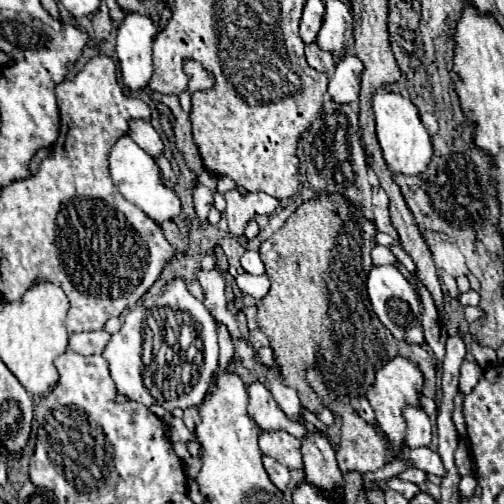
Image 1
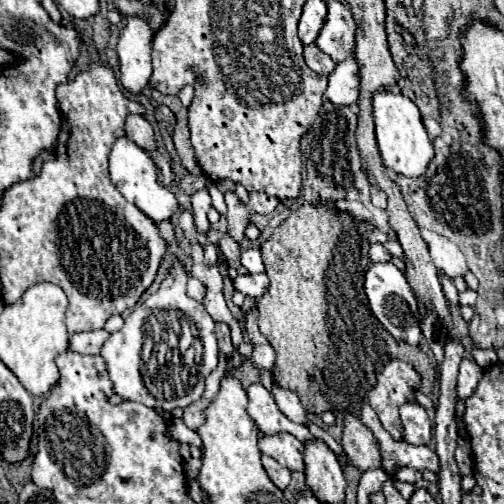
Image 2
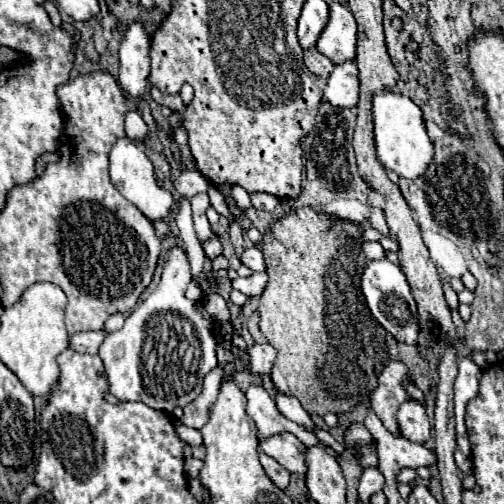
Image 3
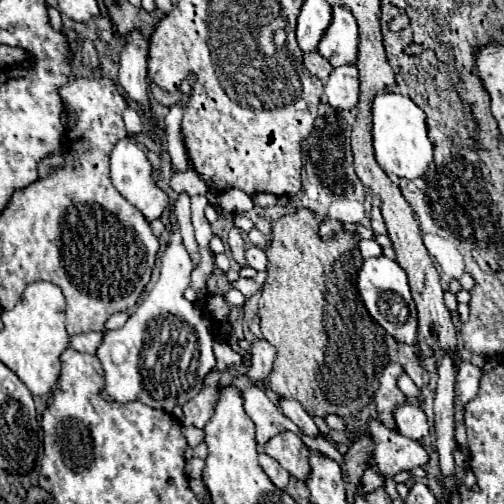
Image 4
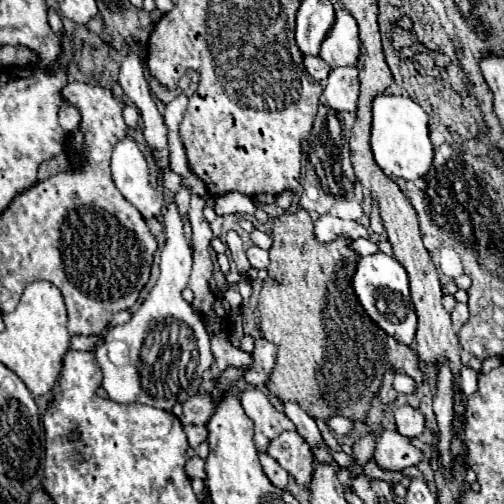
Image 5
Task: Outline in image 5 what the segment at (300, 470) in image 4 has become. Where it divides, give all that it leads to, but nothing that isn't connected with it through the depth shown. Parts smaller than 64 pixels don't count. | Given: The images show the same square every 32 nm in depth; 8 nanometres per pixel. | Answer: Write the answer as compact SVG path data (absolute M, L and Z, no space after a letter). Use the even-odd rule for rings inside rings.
M282 432L268 446L268 454L292 474L300 488L310 488L314 474L314 456L310 446L298 432Z

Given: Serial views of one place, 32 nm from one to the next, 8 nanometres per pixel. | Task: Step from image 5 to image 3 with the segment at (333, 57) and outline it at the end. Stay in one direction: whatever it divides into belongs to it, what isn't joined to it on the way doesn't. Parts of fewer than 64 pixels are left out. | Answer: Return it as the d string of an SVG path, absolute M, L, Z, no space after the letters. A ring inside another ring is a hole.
M338 2L330 4L330 22L316 48L334 64L344 64L356 58L356 20L348 6Z

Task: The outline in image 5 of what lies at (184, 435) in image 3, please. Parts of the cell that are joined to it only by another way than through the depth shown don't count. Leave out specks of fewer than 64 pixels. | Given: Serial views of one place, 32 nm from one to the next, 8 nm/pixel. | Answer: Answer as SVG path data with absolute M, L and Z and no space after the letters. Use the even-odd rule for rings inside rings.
M190 424L190 426L186 426L184 430L186 430L186 436L188 436L190 448L196 448L198 444L202 444L202 442L208 438L206 426L194 426L194 424Z

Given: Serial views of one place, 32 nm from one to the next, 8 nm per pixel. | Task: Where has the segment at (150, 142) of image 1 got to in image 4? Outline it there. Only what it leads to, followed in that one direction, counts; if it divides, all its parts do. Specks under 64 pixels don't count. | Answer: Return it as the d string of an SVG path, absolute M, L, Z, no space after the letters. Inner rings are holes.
M130 106L124 110L124 122L126 122L128 134L138 134L138 132L144 130L144 124L142 124L140 114L134 108L130 108Z

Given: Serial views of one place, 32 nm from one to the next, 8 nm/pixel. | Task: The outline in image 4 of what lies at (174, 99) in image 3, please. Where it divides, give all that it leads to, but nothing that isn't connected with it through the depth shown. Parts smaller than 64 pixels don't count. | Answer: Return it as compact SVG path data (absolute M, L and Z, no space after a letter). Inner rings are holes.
M150 82L150 92L152 92L154 98L156 98L160 104L164 104L164 106L172 104L172 100L180 100L180 92L166 92L166 90L162 90L158 84L154 84L154 82Z

